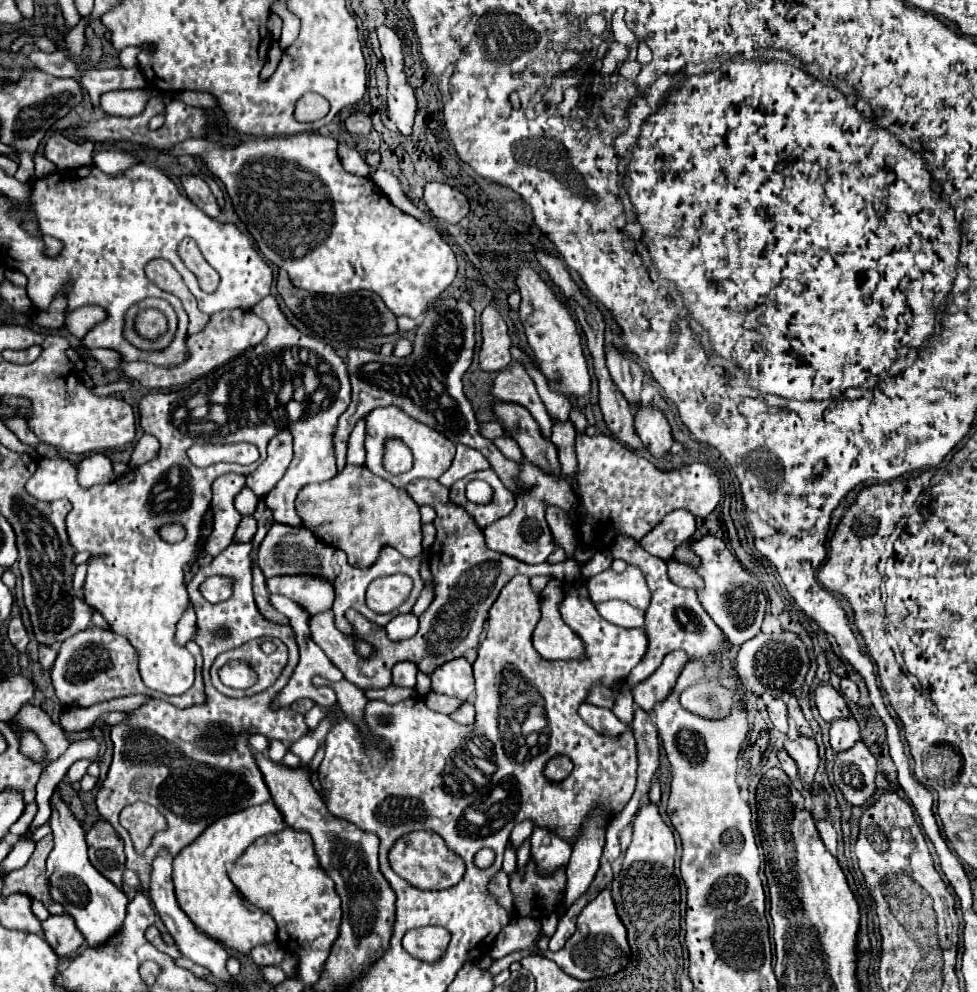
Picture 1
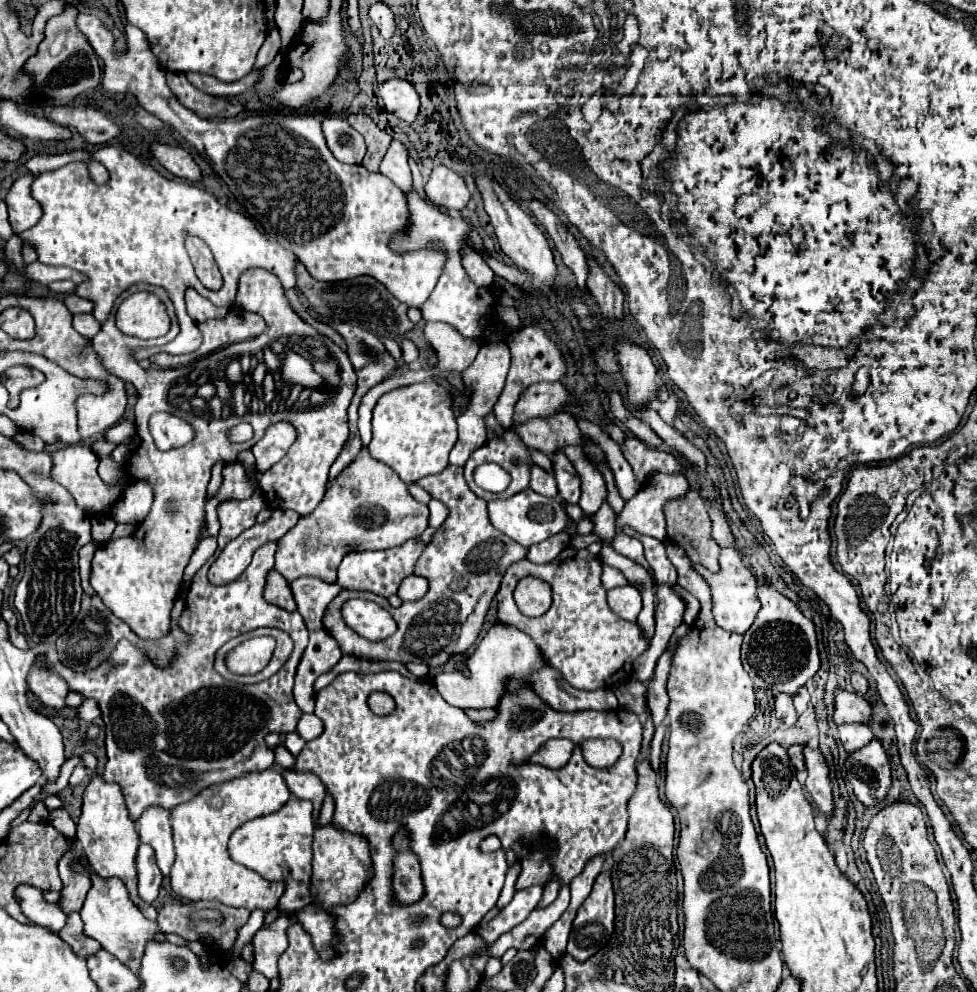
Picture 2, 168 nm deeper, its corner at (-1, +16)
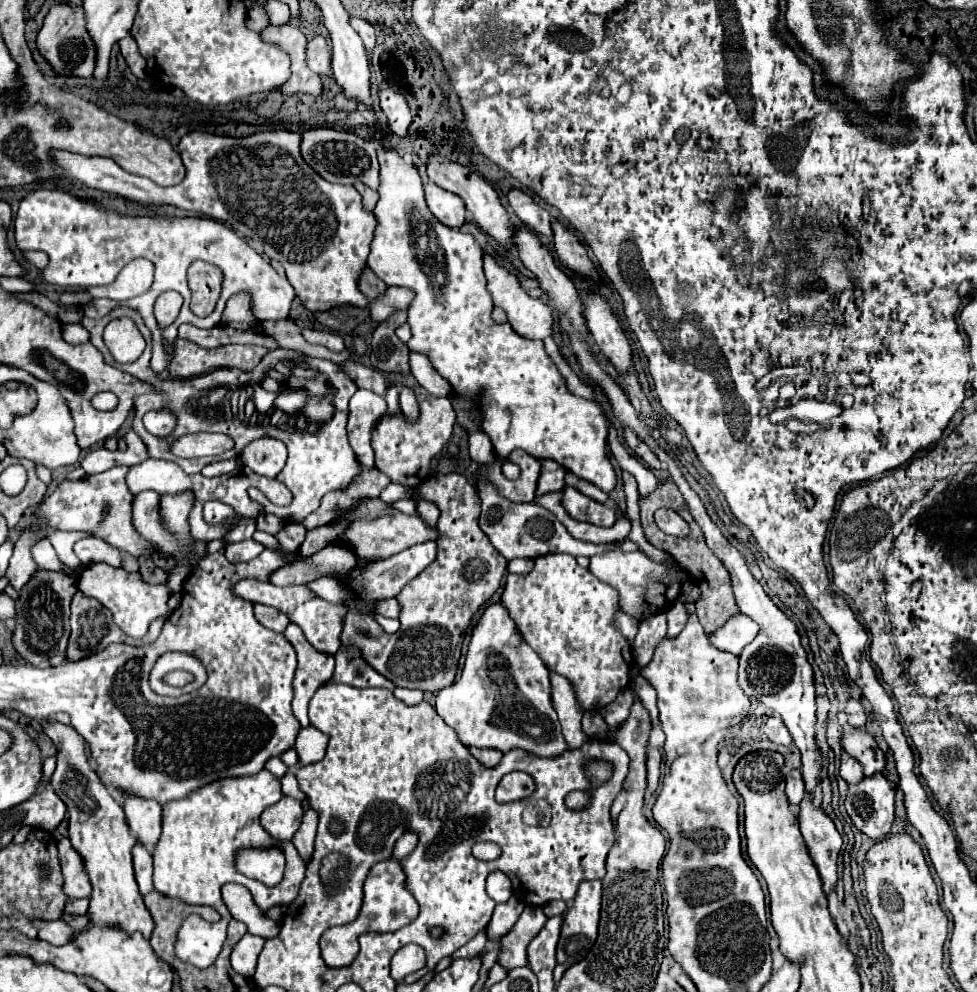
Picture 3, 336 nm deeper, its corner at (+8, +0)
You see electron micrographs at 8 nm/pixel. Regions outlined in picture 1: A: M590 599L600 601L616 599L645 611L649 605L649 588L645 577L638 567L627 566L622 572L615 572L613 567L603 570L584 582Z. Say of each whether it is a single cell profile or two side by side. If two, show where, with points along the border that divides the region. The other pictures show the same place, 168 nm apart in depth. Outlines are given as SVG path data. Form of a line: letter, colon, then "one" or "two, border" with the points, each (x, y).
A: one

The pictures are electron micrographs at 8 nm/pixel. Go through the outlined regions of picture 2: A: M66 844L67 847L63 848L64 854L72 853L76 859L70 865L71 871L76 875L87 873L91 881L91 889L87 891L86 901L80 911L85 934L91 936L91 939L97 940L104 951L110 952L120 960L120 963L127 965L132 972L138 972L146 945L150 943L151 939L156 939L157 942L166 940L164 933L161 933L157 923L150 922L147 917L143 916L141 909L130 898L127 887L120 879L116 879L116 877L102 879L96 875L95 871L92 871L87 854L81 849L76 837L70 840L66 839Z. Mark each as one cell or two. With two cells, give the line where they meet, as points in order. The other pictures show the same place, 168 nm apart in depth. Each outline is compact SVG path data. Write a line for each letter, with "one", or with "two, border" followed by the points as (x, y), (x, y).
A: one

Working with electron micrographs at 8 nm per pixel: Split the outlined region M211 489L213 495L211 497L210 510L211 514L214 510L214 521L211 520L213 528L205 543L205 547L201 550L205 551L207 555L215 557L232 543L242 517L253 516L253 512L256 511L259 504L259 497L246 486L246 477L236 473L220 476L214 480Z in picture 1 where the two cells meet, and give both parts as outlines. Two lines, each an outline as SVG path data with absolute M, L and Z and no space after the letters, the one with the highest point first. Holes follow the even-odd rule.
M229 473L220 476L218 479L214 480L211 486L212 497L211 497L211 514L214 510L214 521L211 520L212 530L209 535L208 540L205 543L205 547L201 550L205 551L209 556L218 556L230 543L232 543L233 538L236 533L236 529L239 528L239 524L242 520L242 514L238 512L235 508L234 500L238 492L242 490L242 487L246 485L246 477L241 474Z
M245 485L236 495L234 504L236 510L242 514L242 517L253 516L253 512L256 511L259 504L259 497Z

